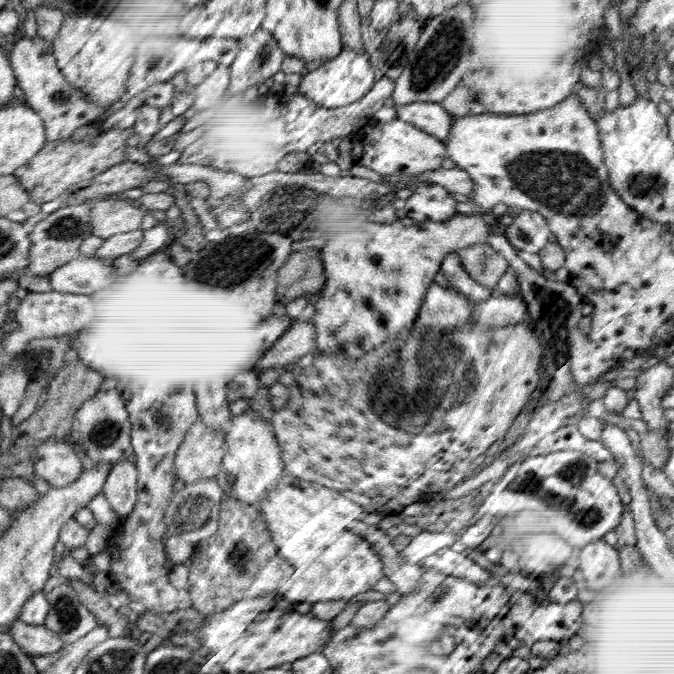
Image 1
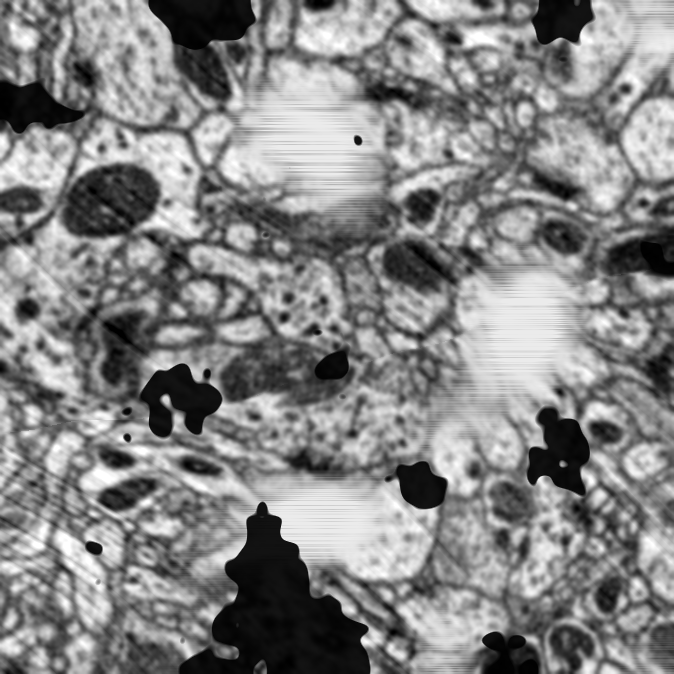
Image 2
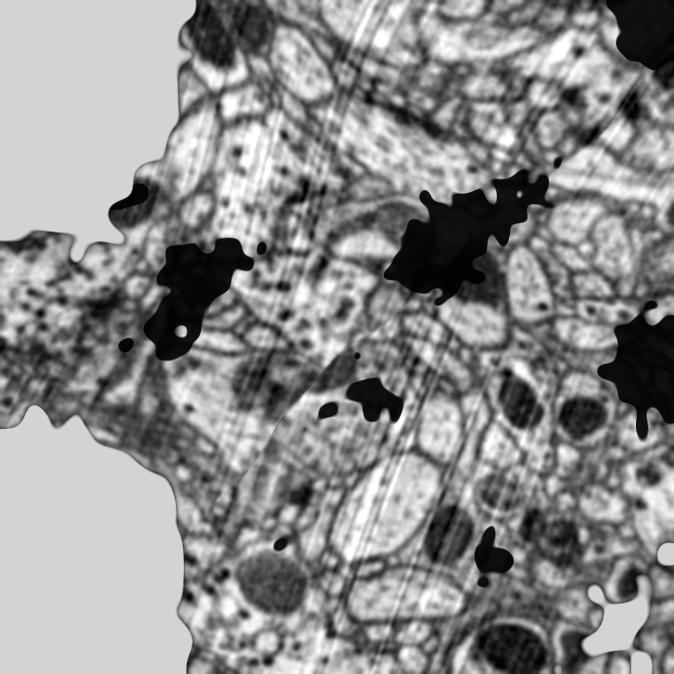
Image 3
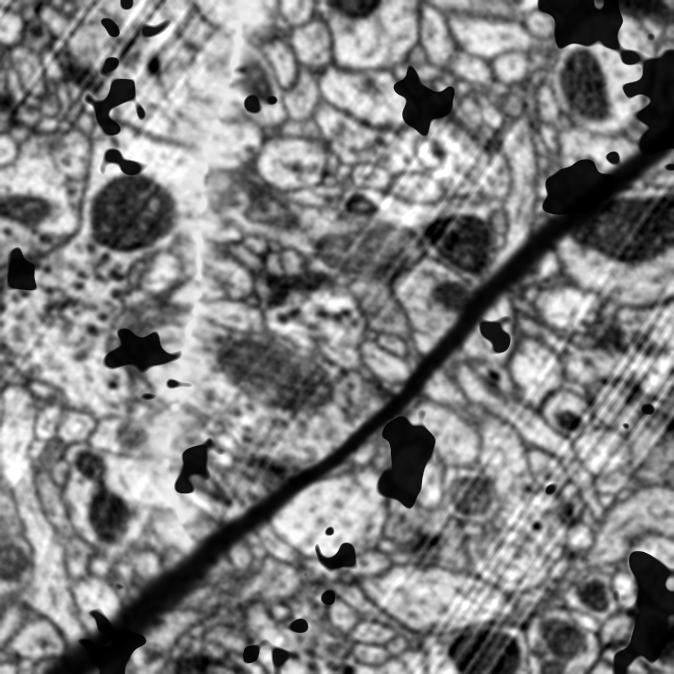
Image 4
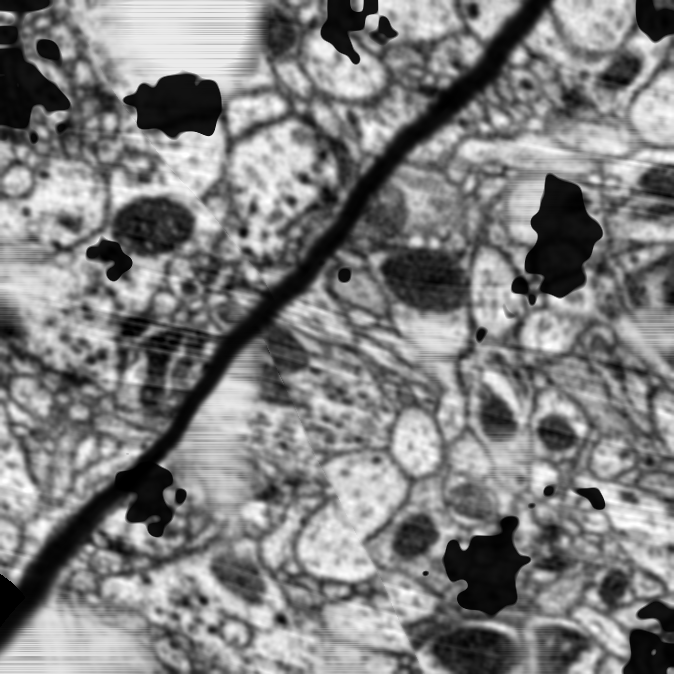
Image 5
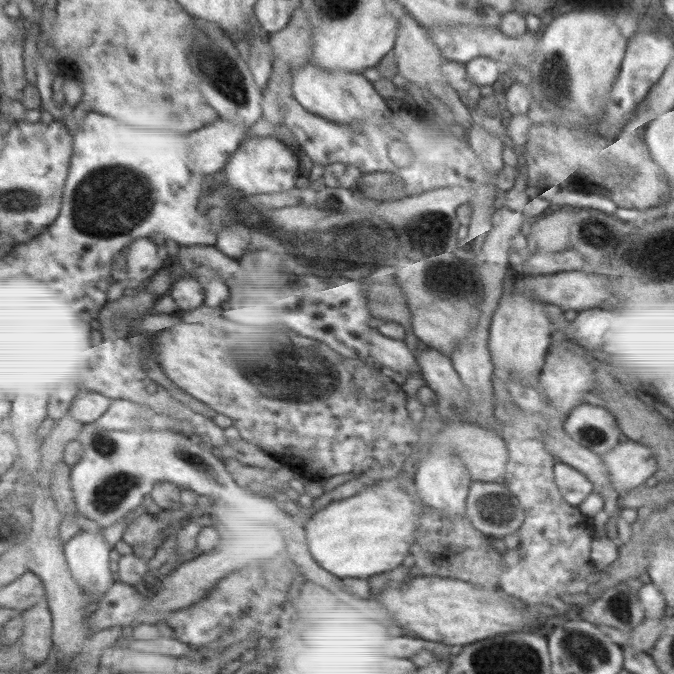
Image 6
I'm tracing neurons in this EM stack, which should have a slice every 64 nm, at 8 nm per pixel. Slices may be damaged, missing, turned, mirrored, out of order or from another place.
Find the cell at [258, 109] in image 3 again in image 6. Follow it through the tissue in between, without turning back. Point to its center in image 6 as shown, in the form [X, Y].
[210, 146]

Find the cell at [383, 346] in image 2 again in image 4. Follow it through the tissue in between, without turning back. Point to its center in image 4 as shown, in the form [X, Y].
[392, 369]

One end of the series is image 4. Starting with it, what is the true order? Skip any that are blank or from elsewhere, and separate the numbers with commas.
4, 6, 2, 1, 5, 3

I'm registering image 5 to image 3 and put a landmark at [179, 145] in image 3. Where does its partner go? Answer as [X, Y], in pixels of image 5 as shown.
[181, 144]

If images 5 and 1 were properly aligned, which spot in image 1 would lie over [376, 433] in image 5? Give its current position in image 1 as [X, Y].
[298, 457]

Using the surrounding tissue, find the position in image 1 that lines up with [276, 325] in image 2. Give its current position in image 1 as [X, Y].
[419, 305]

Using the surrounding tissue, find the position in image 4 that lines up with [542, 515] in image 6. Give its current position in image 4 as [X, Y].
[518, 501]

